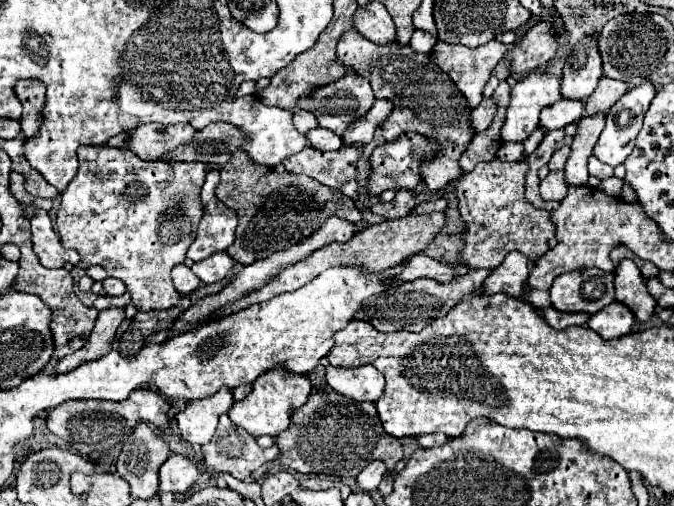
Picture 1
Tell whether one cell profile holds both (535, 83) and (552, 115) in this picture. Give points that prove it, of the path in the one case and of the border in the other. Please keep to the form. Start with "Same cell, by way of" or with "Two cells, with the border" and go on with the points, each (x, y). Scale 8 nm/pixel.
Two cells, with the border (540, 127), (540, 115), (543, 111), (543, 108), (551, 106), (551, 104), (555, 104), (555, 102), (558, 102), (562, 97)

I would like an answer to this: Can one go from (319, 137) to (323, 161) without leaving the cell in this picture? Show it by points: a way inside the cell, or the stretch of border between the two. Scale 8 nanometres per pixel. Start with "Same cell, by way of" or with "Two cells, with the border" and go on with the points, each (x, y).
Two cells, with the border (309, 144), (313, 148), (316, 148), (320, 151), (339, 151), (345, 144)

